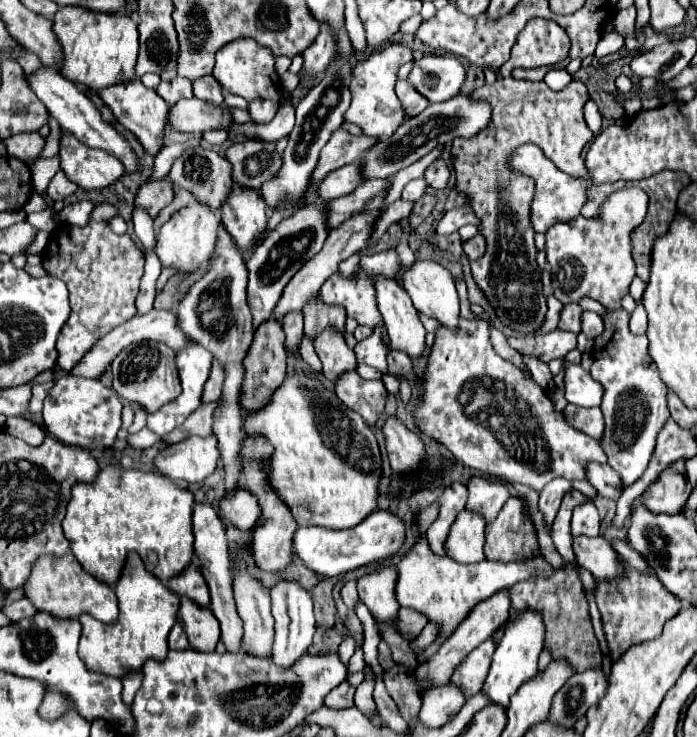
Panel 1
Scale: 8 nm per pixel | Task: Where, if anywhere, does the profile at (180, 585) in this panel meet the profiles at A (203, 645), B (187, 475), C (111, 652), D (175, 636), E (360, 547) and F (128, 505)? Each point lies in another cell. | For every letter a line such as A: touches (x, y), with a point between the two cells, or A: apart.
A: touches (195, 603)
B: apart
C: touches (172, 591)
D: apart
E: apart
F: touches (180, 573)

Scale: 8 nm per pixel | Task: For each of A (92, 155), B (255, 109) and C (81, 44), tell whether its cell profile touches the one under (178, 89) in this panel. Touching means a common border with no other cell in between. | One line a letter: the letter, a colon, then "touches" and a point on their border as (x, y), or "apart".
A: apart
B: apart
C: apart

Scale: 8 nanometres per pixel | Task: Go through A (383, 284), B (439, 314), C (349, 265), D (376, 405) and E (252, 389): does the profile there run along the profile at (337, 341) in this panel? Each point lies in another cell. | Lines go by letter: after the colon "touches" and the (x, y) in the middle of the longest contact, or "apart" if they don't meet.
A: apart
B: apart
C: apart
D: touches (343, 373)
E: apart

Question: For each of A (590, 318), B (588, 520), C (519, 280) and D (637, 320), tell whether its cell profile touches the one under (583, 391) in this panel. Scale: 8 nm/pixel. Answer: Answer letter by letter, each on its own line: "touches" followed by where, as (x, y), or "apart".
A: apart
B: apart
C: apart
D: apart

